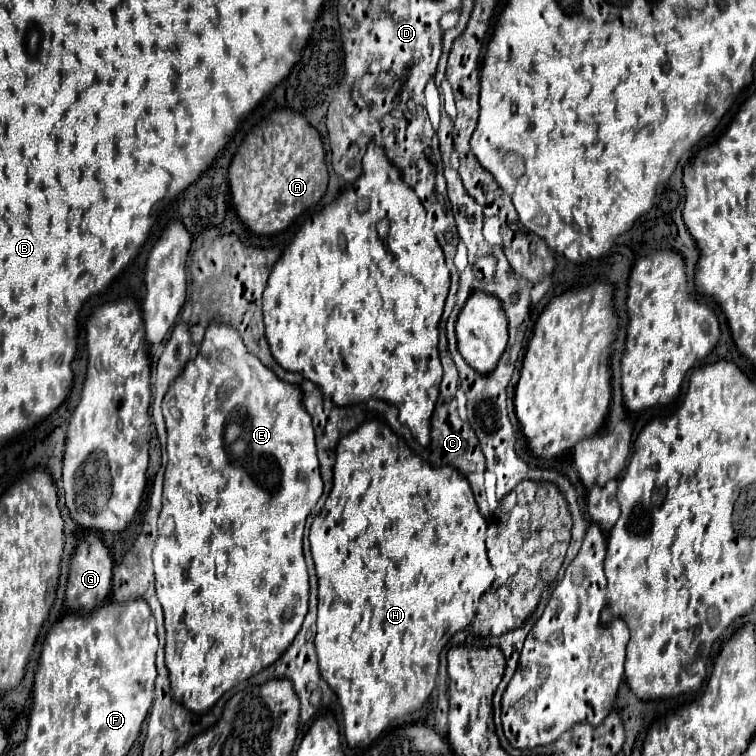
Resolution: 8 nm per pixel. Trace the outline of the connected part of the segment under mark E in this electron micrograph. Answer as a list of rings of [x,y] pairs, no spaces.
[[[221,320],[209,322],[205,338],[199,346],[199,352],[193,360],[185,364],[181,374],[169,386],[163,398],[163,416],[167,424],[167,470],[163,484],[163,510],[159,516],[159,532],[153,550],[155,564],[155,586],[157,598],[165,612],[165,628],[167,628],[167,646],[165,646],[165,664],[169,670],[173,698],[179,700],[191,712],[209,710],[227,690],[235,684],[247,680],[257,674],[265,666],[273,664],[293,642],[297,636],[303,618],[307,614],[309,602],[309,576],[303,560],[303,530],[305,520],[311,514],[313,506],[317,506],[319,496],[323,494],[323,480],[319,474],[317,450],[315,450],[315,432],[311,424],[311,416],[301,402],[301,390],[297,386],[289,386],[287,382],[273,376],[269,368],[265,368],[241,342],[241,336],[233,326]]]

